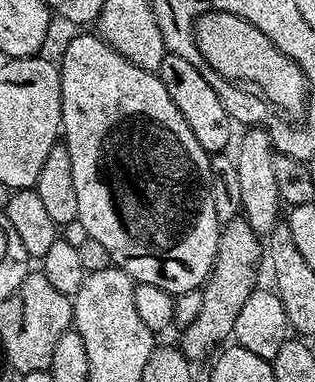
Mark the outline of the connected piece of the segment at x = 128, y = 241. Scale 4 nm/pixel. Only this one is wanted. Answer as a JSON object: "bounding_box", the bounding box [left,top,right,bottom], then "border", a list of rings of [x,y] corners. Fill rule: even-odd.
{"bounding_box":[58,32,221,296],"border":[[[95,32],[76,33],[58,67],[63,97],[61,138],[73,160],[77,220],[85,224],[93,240],[102,243],[112,263],[136,283],[153,284],[176,296],[200,289],[215,263],[221,229],[211,195],[211,160],[185,124],[185,116],[177,112],[158,73],[137,68]]]}

